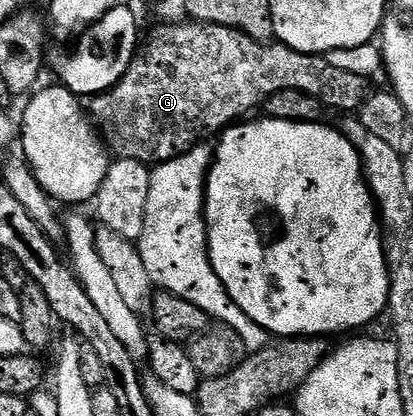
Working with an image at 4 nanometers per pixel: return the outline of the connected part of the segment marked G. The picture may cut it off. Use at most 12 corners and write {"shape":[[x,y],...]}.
{"shape":[[221,24],[160,25],[90,118],[155,165],[274,93],[356,113],[363,75]]}

